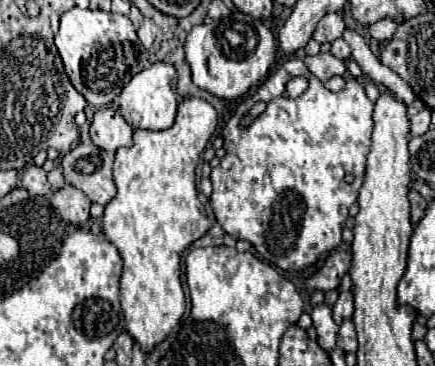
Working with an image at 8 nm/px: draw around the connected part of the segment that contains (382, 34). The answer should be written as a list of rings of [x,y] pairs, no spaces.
[[[380,20],[380,22],[370,26],[370,34],[372,34],[374,40],[382,42],[382,40],[390,40],[394,36],[396,28],[398,28],[396,20]]]

